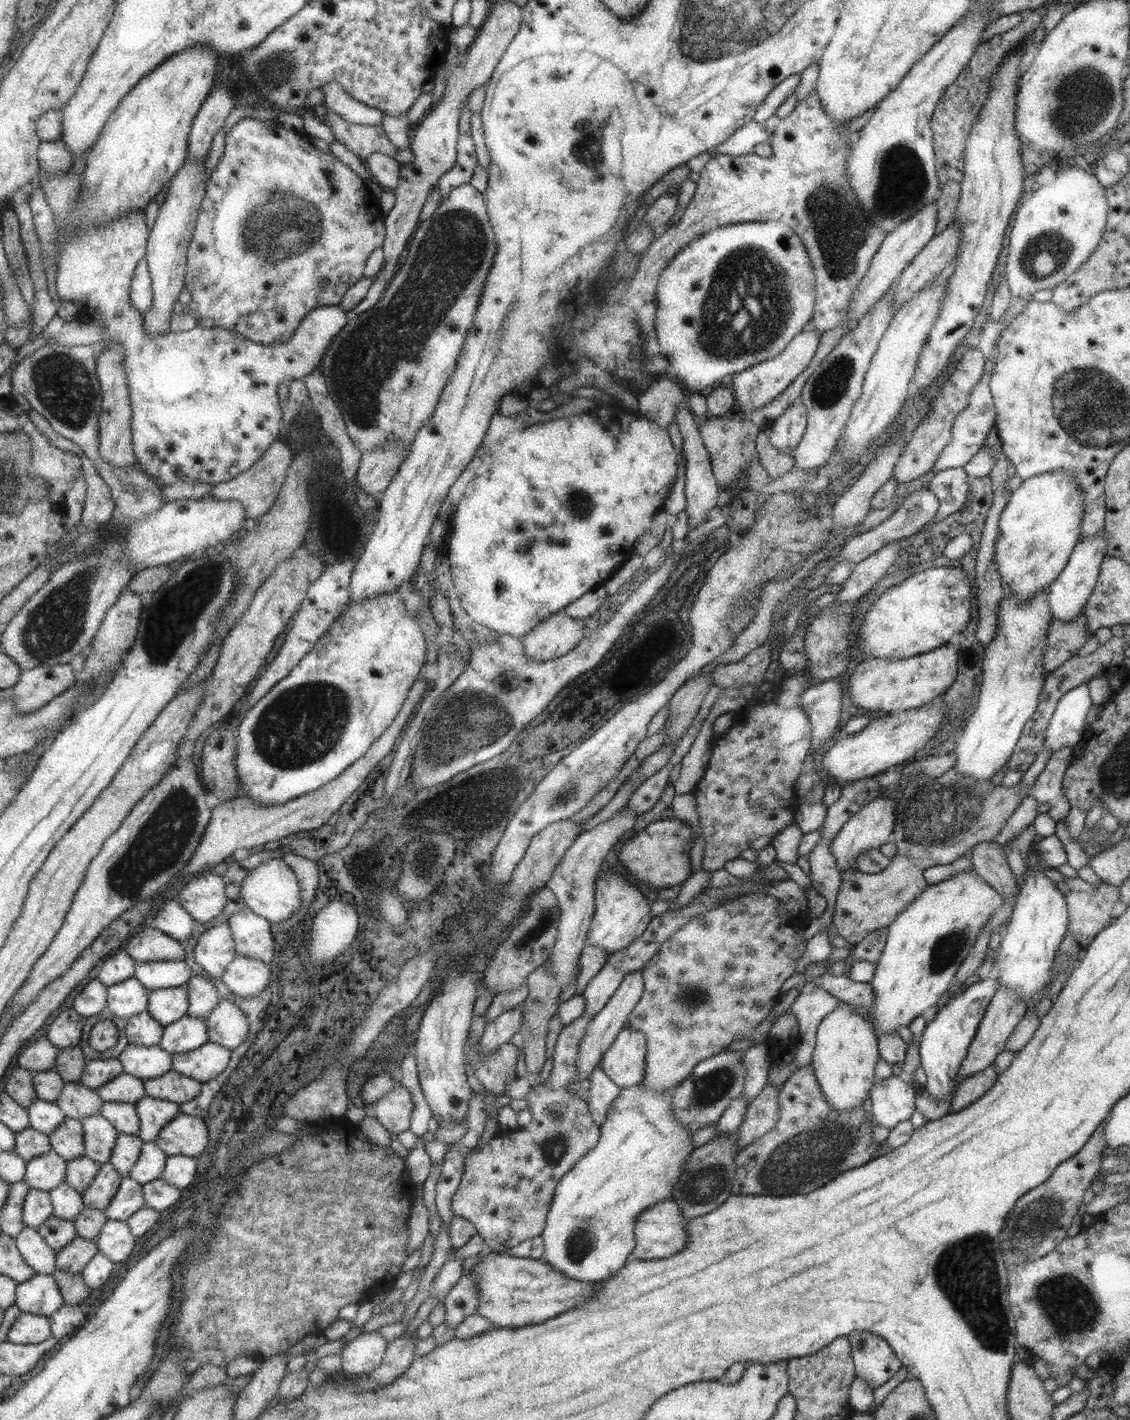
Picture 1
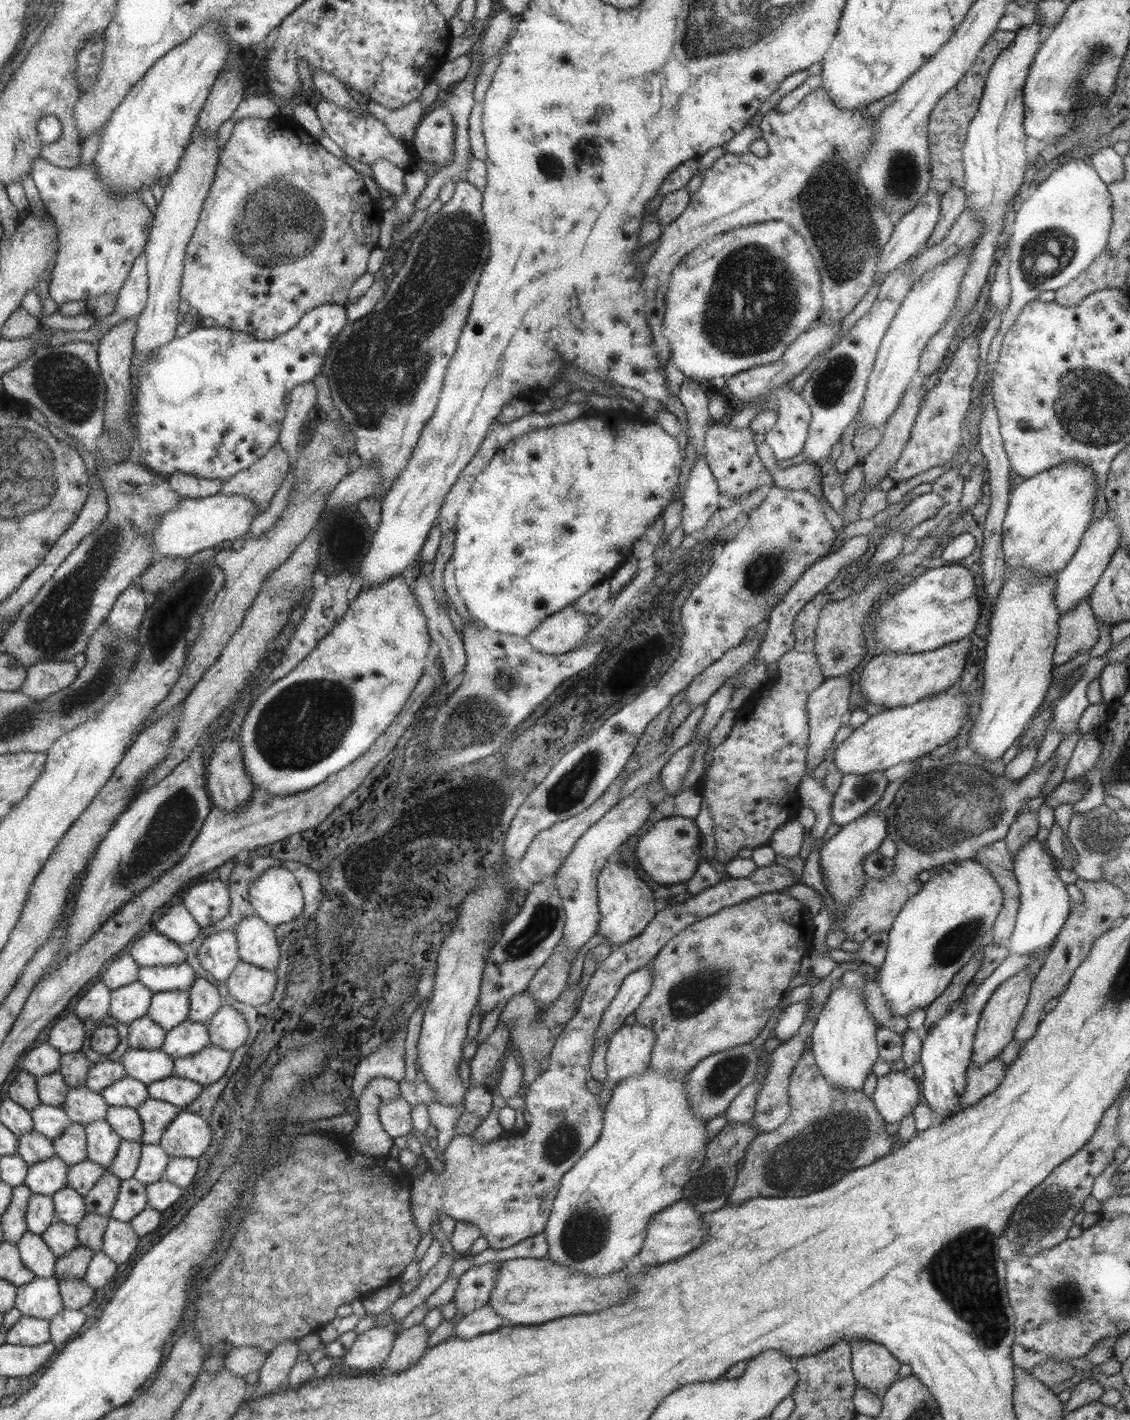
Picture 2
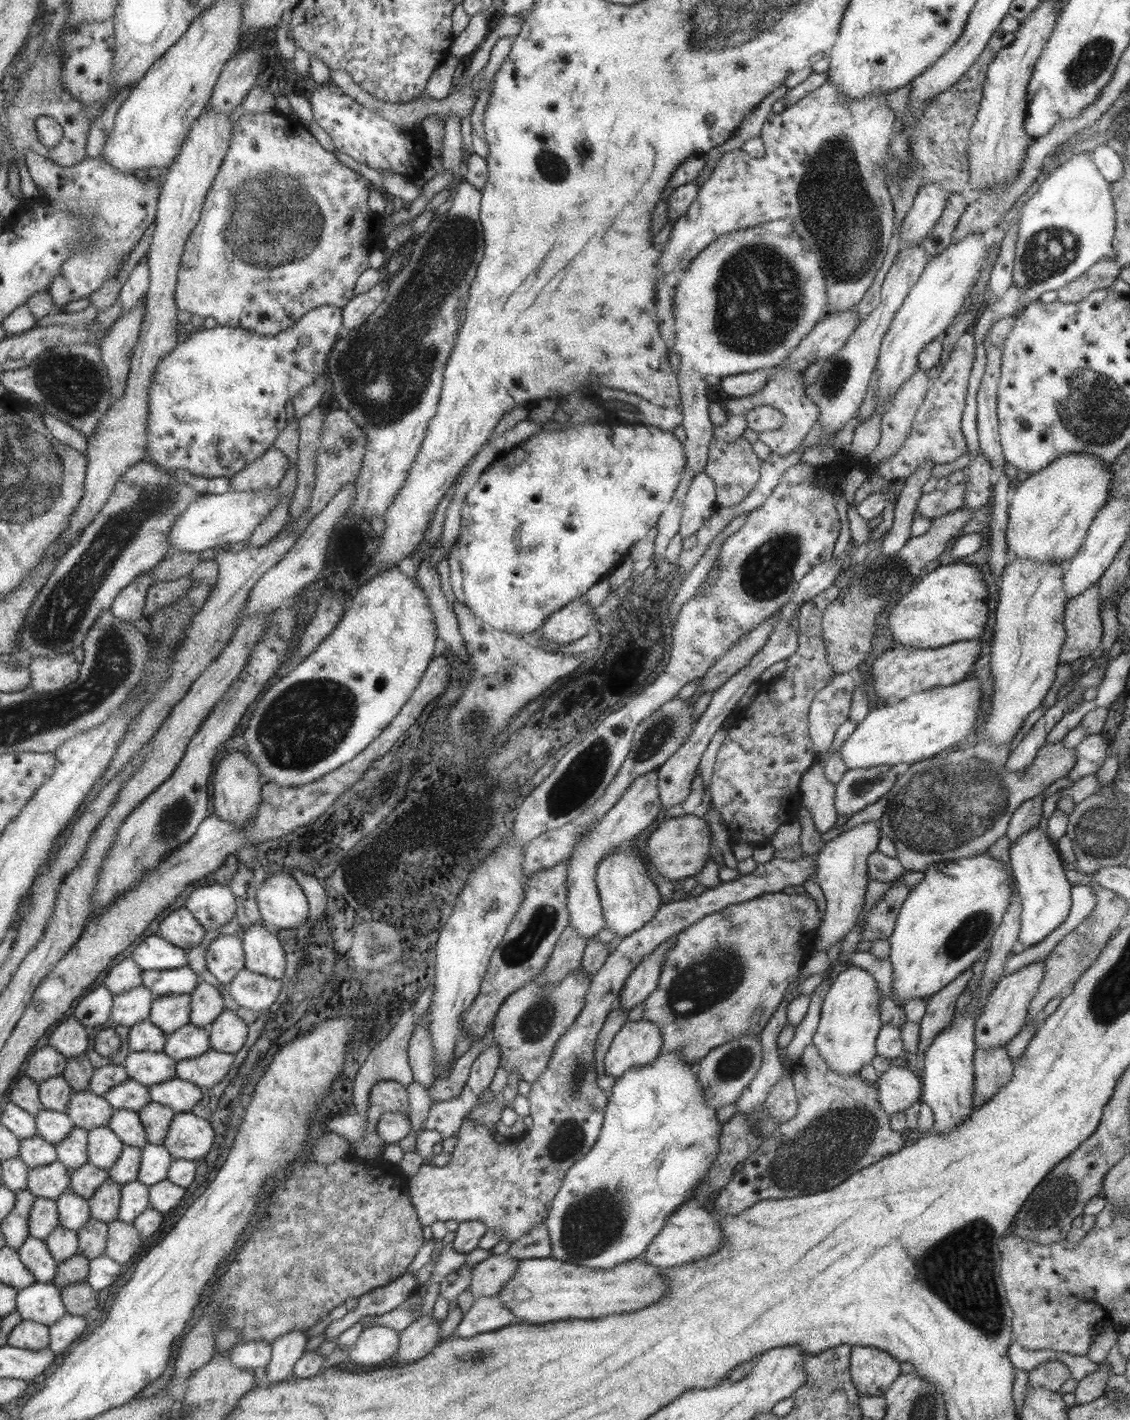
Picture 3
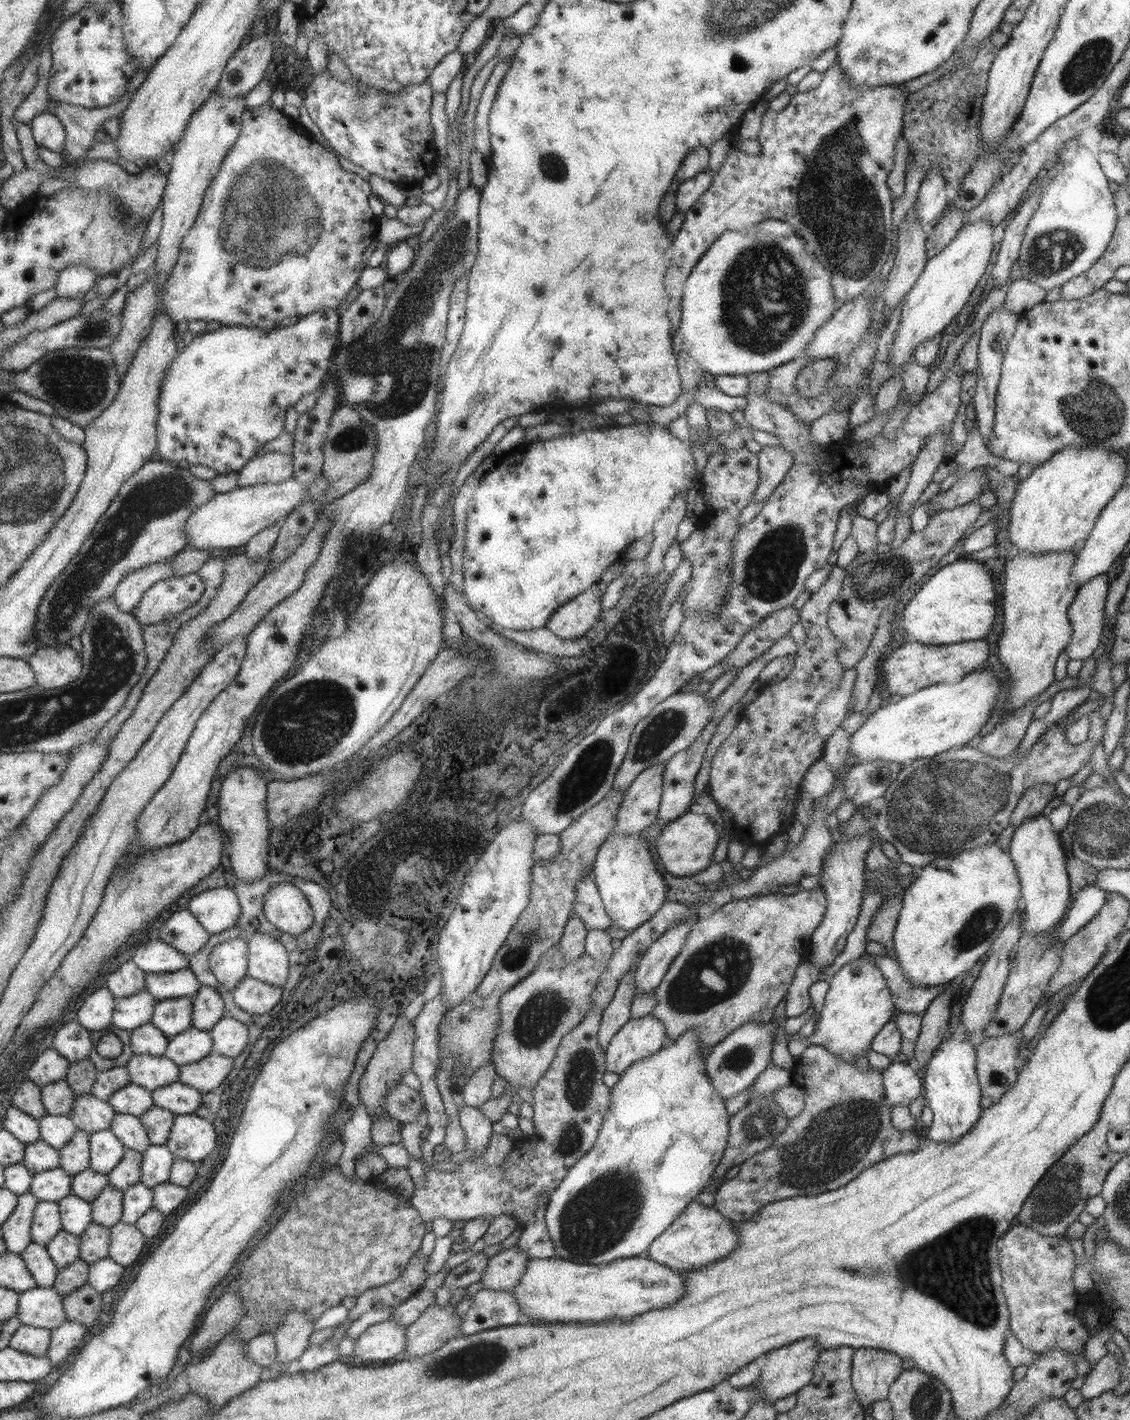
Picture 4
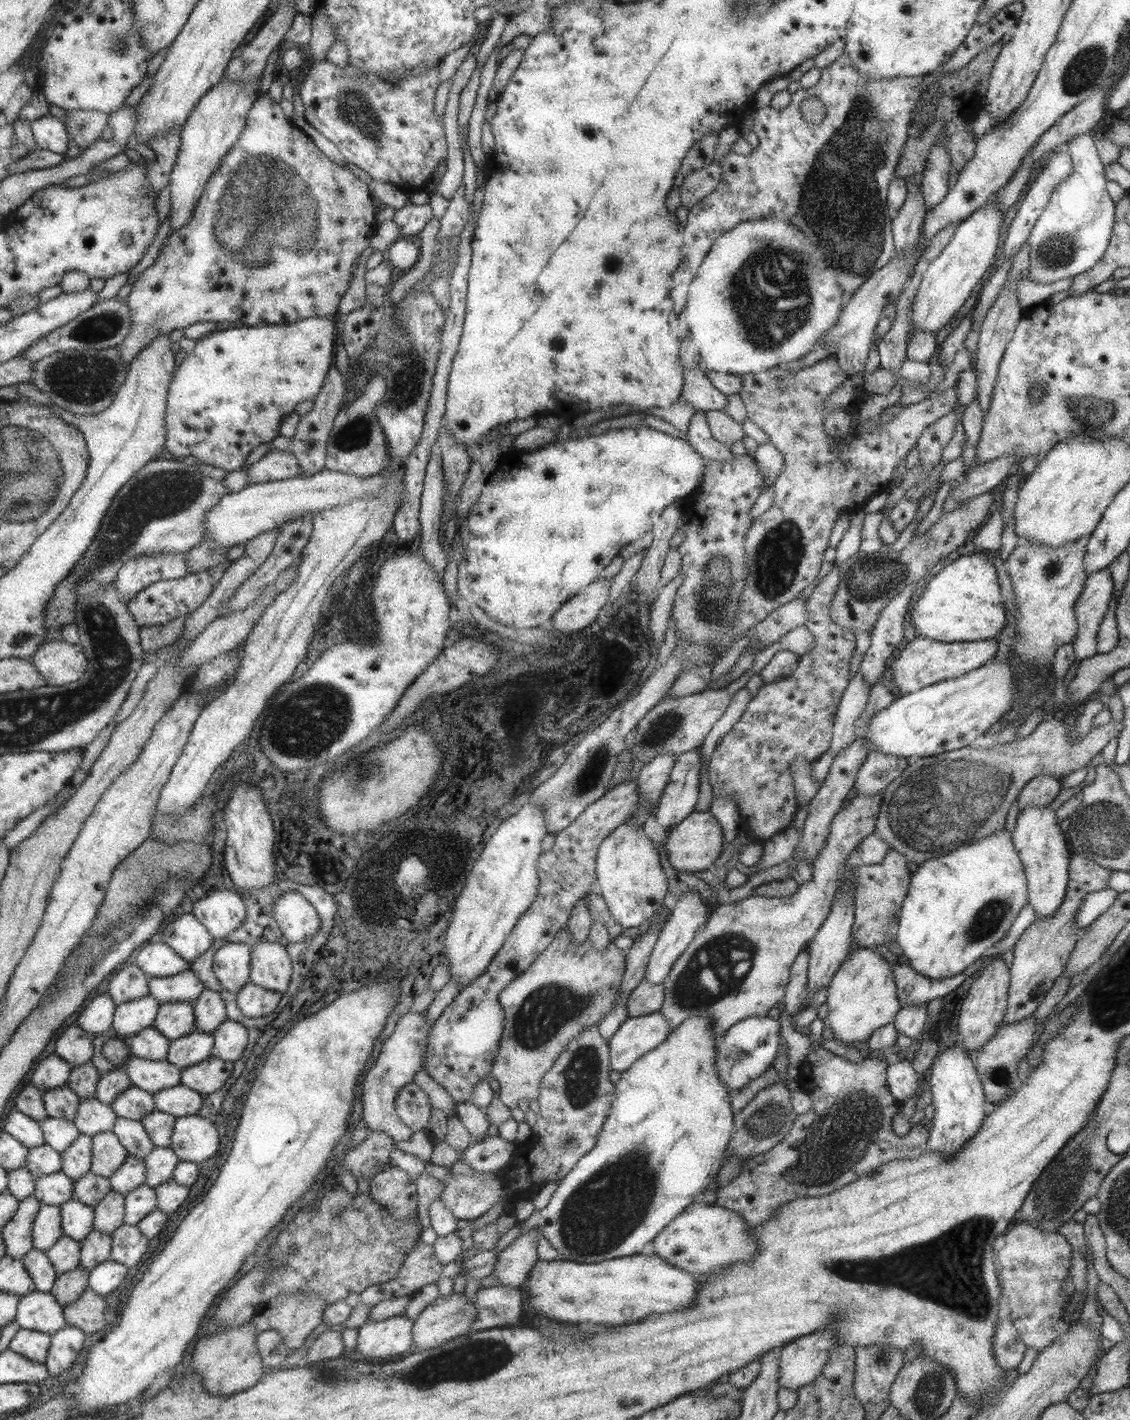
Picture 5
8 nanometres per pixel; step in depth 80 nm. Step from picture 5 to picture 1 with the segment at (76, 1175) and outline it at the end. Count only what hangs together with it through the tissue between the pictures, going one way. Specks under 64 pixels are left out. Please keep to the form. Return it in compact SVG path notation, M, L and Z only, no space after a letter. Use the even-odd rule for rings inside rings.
M68 1118L50 1135L50 1139L54 1151L63 1156L65 1160L71 1161L86 1155L85 1131L82 1120Z

